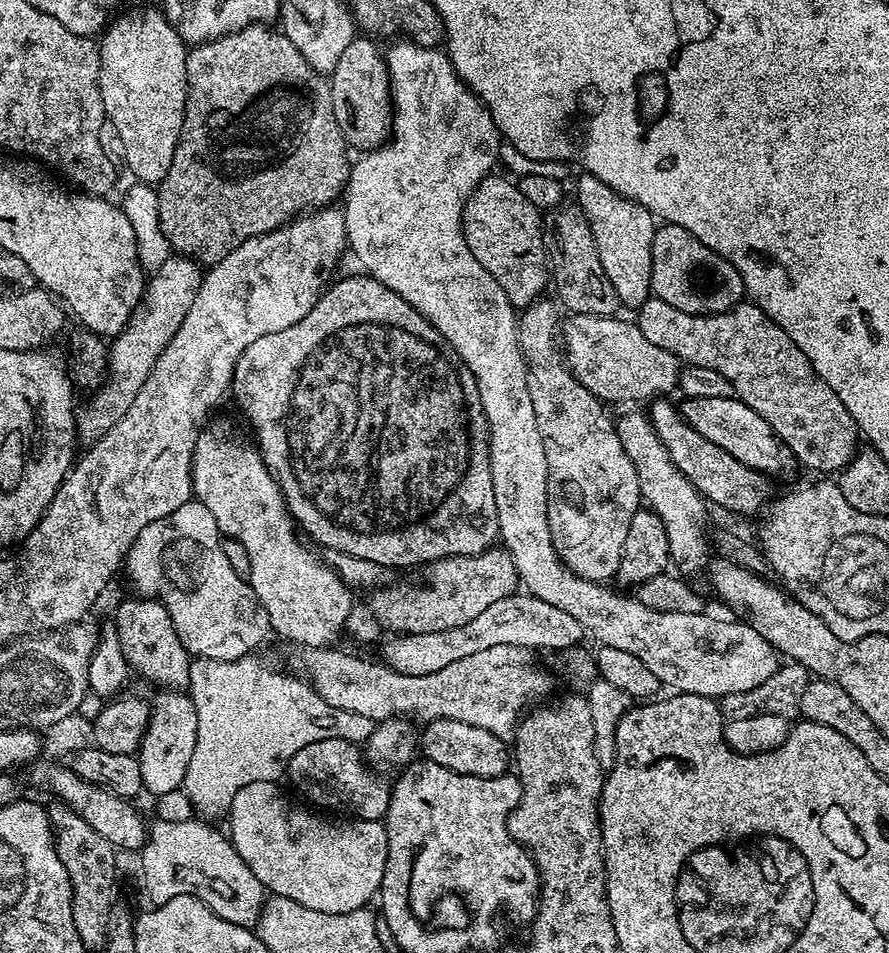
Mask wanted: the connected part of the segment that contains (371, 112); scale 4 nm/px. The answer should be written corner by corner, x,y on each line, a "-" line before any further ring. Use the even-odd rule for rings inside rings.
353,38
350,46
346,46
346,50
342,53
342,58
338,58
338,66
334,66
330,74
334,118
338,118
338,126
344,135
345,144
352,150
360,148
361,153
379,148
387,141
394,115
394,104
389,99
389,89
380,88
382,52
371,43
375,44
368,38

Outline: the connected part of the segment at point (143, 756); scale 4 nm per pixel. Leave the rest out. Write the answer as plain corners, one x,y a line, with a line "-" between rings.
160,690
155,693
156,697
151,697
150,707
152,709
152,716
148,719
148,730
144,733
144,740
140,743
138,749
138,759
141,768
141,782
143,784
143,791
149,792
152,798
159,798
166,794
168,791
174,791
179,789
183,785
184,779
186,778
186,766
190,766
190,754
194,754
194,742
196,741
196,735
198,734
198,714
196,713
196,707
192,701
191,695
185,694
180,690

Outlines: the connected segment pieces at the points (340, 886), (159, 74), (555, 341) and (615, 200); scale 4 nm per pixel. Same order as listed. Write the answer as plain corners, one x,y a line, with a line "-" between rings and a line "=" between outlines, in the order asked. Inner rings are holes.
274,780
250,782
234,794
232,807
227,813
227,831
233,846
242,854
246,866
264,885
269,893
285,896
312,910
328,914
356,911
369,903
368,899
379,893
380,883
386,870
388,839
383,823
378,820
323,820
311,812
313,809
299,808
284,797
281,785
=
159,7
144,8
141,12
127,12
117,15
107,25
102,36
104,41
99,41
100,93
107,123
116,131
116,136
124,147
124,160
128,163
129,170
140,179
137,181
141,185
156,186
166,174
166,170
170,170
174,150
180,141
184,107
188,97
188,48
=
548,298
536,300
519,313
516,326
516,340
520,343
524,363
528,365
526,386
530,386
530,402
534,406
534,418
538,418
538,434
542,434
542,446
546,450
550,538
561,562
573,574
583,580
606,582
615,575
620,565
626,534
630,534
634,514
642,508
638,470
622,448
613,417
608,417
604,409
607,408
605,401
586,390
568,367
560,333
561,309
553,304
=
585,172
581,173
580,176
576,184
577,203
583,212
588,215
588,220
591,222
603,269
606,270
610,282
616,288
616,295
620,297
621,301
625,305
632,303
635,305
649,295
652,287
652,244
653,238
656,236
656,218
648,208
642,207
635,200
619,195
599,177

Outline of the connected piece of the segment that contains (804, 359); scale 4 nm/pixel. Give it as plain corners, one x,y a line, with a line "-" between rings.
648,298
639,308
640,329
642,334
646,334
646,338
650,338
650,342
654,342
654,346
672,352
685,365
718,370
722,378
732,383
733,393
764,419
765,425
788,445
788,449
801,465
836,474
852,461
858,451
856,443
862,440
862,436
848,412
848,407
812,369
808,356
796,345
787,329
765,315
759,304
741,302
733,308
727,308
725,312
697,314
659,298

